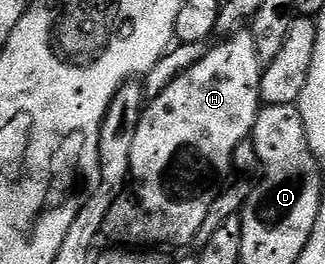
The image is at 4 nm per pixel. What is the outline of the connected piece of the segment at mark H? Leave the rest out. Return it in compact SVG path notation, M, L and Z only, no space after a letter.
M241 28L235 34L221 37L219 41L217 46L209 45L197 62L177 74L175 80L157 98L145 105L134 132L134 144L130 148L129 180L122 196L114 200L110 216L106 216L103 237L112 241L109 243L124 248L188 248L191 247L198 228L202 228L202 223L206 221L210 204L214 204L220 195L221 185L232 170L234 148L249 141L262 109L262 63L254 48L251 29Z

